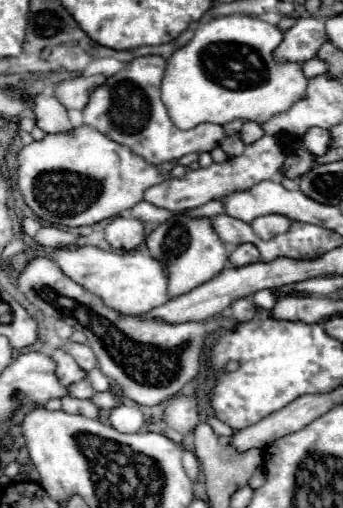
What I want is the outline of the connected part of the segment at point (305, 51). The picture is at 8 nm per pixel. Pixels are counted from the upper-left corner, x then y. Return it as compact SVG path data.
M298 19L296 25L284 33L282 43L274 51L274 59L278 63L304 63L306 59L316 57L324 41L326 31L320 19Z

